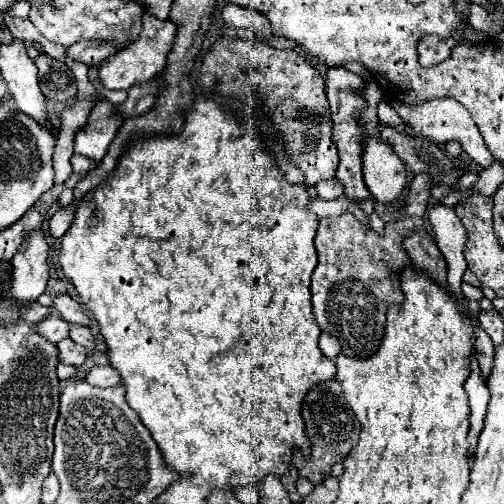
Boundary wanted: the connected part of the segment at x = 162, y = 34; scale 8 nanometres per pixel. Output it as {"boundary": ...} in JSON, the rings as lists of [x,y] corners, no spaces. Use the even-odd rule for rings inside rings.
{"boundary":[[[144,13],[142,15],[142,33],[136,41],[132,41],[128,47],[124,47],[120,53],[116,53],[114,57],[102,61],[102,65],[98,67],[100,71],[100,81],[104,87],[108,89],[130,89],[132,85],[138,85],[138,83],[146,83],[150,81],[156,73],[160,73],[166,65],[166,57],[168,53],[172,51],[172,45],[174,45],[174,27],[176,23],[172,23],[170,19],[162,21],[158,17],[154,17],[152,13]],[[174,25],[174,27],[172,27]]]}

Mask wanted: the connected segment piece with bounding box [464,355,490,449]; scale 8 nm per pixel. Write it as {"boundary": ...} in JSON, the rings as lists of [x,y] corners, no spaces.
{"boundary":[[[472,355],[472,363],[470,363],[470,377],[466,381],[466,393],[470,397],[470,409],[472,409],[472,415],[470,415],[470,433],[468,433],[468,441],[470,441],[470,449],[476,447],[476,441],[478,441],[478,435],[482,431],[482,425],[484,425],[484,417],[486,417],[486,405],[488,405],[488,399],[490,399],[490,393],[488,393],[488,387],[484,383],[484,379],[480,377],[480,371],[476,367],[476,357]]]}

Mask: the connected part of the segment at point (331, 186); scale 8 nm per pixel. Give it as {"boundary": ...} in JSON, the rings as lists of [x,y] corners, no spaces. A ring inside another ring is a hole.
{"boundary":[[[328,179],[328,181],[316,183],[316,195],[318,195],[320,199],[330,201],[330,199],[340,197],[342,193],[344,193],[344,185],[340,185],[340,181],[336,181],[336,179]]]}

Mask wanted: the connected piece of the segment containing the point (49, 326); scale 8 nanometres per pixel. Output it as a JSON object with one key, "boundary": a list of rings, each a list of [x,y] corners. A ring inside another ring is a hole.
{"boundary":[[[50,315],[48,319],[44,319],[40,325],[38,325],[38,331],[52,343],[60,343],[64,339],[70,337],[70,325],[60,317],[60,315]]]}

